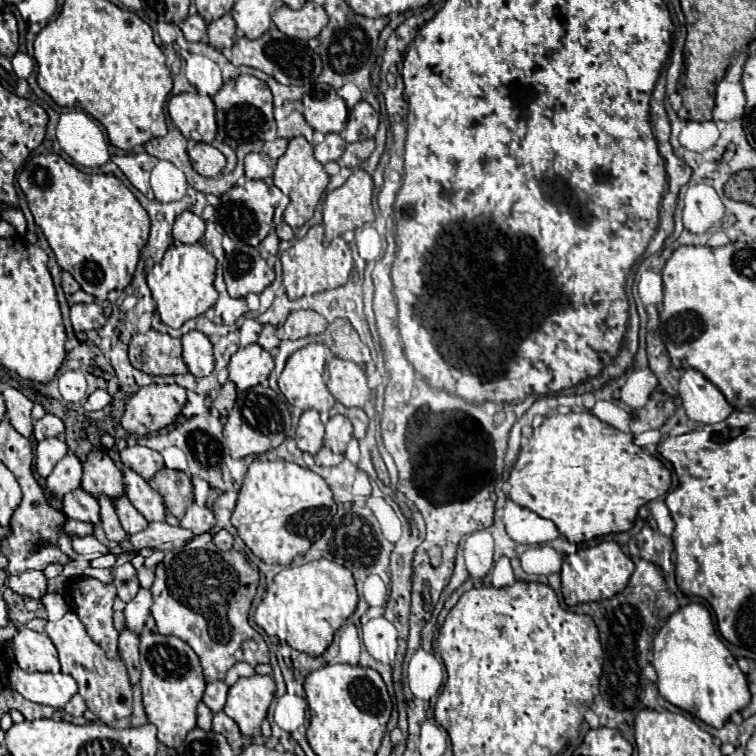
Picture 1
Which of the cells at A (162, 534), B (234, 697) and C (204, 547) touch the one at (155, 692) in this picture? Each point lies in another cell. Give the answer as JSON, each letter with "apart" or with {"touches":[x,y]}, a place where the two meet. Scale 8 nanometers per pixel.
{"A":"apart","B":"apart","C":{"touches":[191,649]}}

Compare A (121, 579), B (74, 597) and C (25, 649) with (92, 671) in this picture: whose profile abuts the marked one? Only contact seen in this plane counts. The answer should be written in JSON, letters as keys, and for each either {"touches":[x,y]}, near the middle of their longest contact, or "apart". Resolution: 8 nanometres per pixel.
{"A":"apart","B":{"touches":[90,637]},"C":{"touches":[55,649]}}

